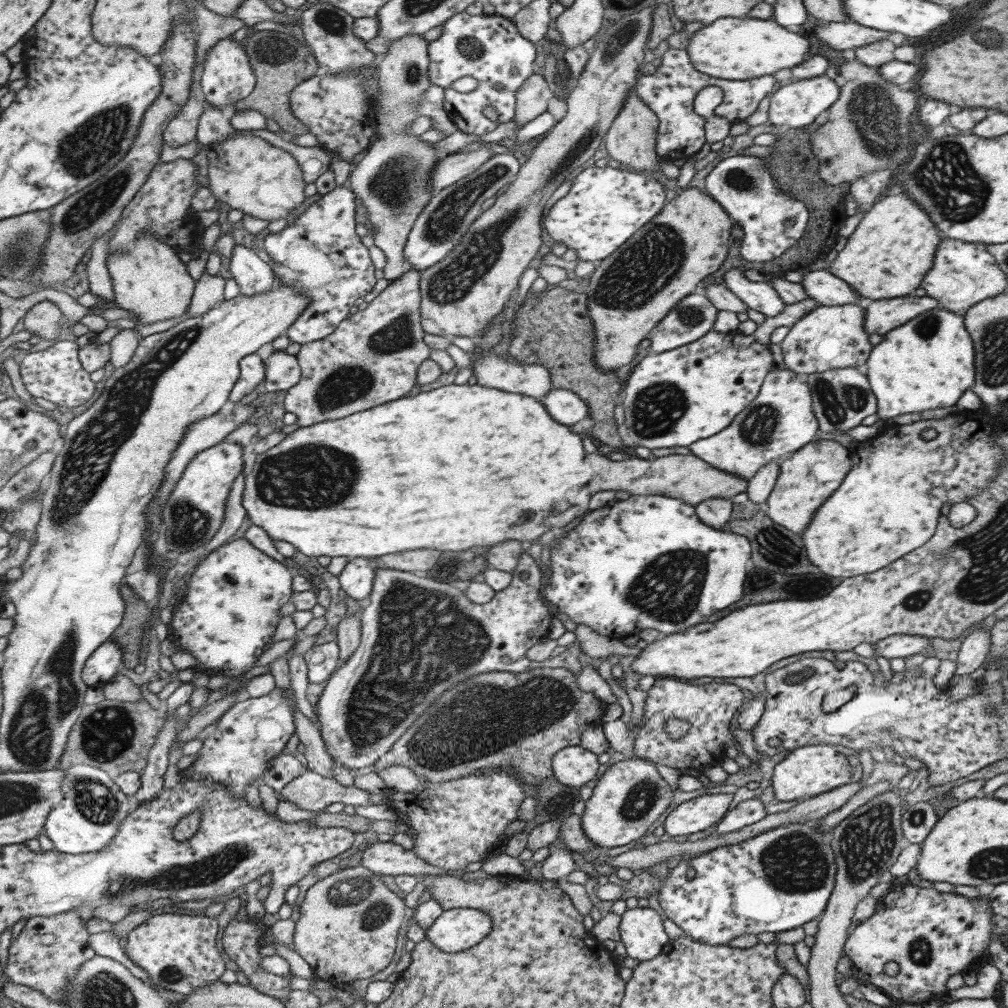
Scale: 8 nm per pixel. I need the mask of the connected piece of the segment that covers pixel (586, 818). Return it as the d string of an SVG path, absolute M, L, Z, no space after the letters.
M621 757L597 779L591 796L584 802L580 816L582 831L595 847L604 846L607 850L634 842L669 806L671 792L653 765L639 758Z

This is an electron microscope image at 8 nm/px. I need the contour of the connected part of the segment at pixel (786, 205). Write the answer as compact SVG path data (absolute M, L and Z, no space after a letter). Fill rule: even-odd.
M739 154L719 161L705 177L705 192L723 208L734 224L739 224L741 227L743 236L741 236L739 252L741 258L747 262L770 261L780 257L785 250L800 239L807 222L808 210L805 206L799 200L781 192L781 189L775 186L773 180L774 178L765 166L763 157ZM789 219L795 221L795 223L791 227L785 227L783 222Z

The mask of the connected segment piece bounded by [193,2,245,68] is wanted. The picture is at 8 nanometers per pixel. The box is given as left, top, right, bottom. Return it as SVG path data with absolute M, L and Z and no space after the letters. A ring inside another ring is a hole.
M202 2L194 5L193 16L196 32L194 60L197 68L203 65L204 54L210 46L245 26L239 18L223 17L221 14L207 11Z

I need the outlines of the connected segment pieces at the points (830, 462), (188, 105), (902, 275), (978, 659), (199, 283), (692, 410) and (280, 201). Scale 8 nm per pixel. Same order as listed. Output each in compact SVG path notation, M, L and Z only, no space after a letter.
M815 438L780 460L778 467L779 473L771 493L764 500L763 511L775 524L800 534L807 528L809 520L821 503L840 486L851 468L851 460L849 450L837 442Z
M191 93L180 111L166 124L162 132L163 142L176 147L195 141L199 115L203 111L204 106L197 104L195 96Z
M903 192L895 196L884 194L859 220L827 270L863 298L876 301L911 294L931 268L935 249L943 237L916 201L916 197L910 199Z
M977 626L965 636L957 650L955 676L969 675L985 664L990 649L990 632Z
M204 270L199 279L194 281L192 297L185 311L179 320L193 318L207 312L211 307L223 301L223 284L225 279L218 274L212 276L209 271Z
M732 330L729 332L709 331L707 334L701 336L700 339L694 340L686 345L681 345L671 350L653 353L650 352L641 359L641 361L635 365L631 370L630 375L623 376L625 397L621 400L623 407L623 414L625 414L624 424L627 427L627 434L633 441L633 445L637 447L643 447L649 449L670 448L670 447L688 447L697 440L705 439L709 436L714 436L721 430L724 430L731 424L733 418L737 417L743 411L743 409L757 396L764 376L775 368L771 352L766 344L761 344L755 340L755 337L751 335L745 336L738 330Z
M236 131L217 144L207 145L209 160L207 178L209 190L216 200L250 216L268 222L283 218L304 200L305 184L297 161L285 149L277 148L266 140L252 138L247 131Z

